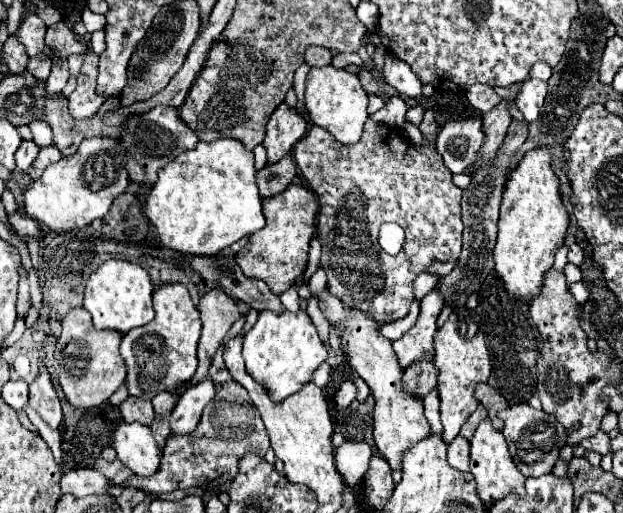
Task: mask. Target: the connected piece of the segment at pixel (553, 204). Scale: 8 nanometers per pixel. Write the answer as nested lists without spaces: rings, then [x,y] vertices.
[[[548,148],[530,150],[508,174],[500,206],[498,240],[494,246],[496,272],[508,288],[510,296],[518,296],[526,302],[538,296],[542,276],[554,264],[554,254],[562,246],[566,230],[568,210],[562,202],[560,180],[552,168],[552,154]]]

